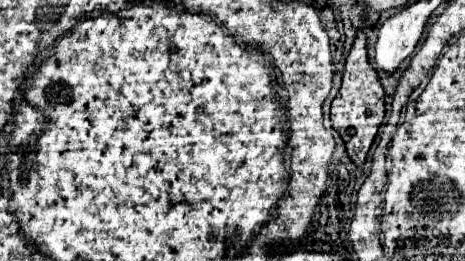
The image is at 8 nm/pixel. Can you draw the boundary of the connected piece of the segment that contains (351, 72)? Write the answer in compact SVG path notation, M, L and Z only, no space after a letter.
M359 32L347 62L345 62L345 74L343 74L343 84L339 94L331 102L331 124L339 132L339 136L345 142L347 154L353 160L357 168L363 168L367 152L377 136L377 130L383 122L385 116L385 102L383 102L383 88L379 84L377 72L371 68L367 60L367 46L365 46L365 32Z

